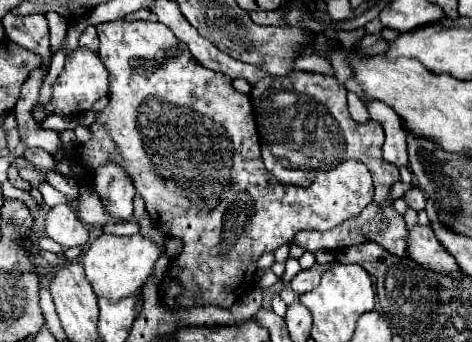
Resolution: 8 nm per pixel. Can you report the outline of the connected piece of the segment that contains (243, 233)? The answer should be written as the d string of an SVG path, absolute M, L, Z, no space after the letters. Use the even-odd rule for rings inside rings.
M114 20L114 22L106 22L106 24L98 24L98 38L100 38L100 50L98 56L102 60L102 64L106 66L106 70L110 72L110 92L108 92L108 106L98 114L98 118L94 120L94 124L88 128L90 130L90 140L84 144L76 146L76 160L82 168L90 168L88 176L94 176L94 172L110 162L110 136L120 152L120 156L124 158L124 162L116 162L120 168L126 170L126 174L132 178L136 192L144 198L146 202L146 210L152 218L152 222L168 236L168 238L178 238L184 245L184 249L180 254L171 261L170 267L166 272L161 283L160 296L162 296L162 304L170 310L178 310L178 308L196 308L196 306L232 306L248 288L250 284L254 284L254 272L256 272L256 260L264 254L264 252L274 252L276 248L280 248L282 244L290 244L294 234L300 230L330 230L336 228L340 222L360 214L374 198L374 184L372 184L372 174L370 170L356 162L356 160L346 160L342 164L338 164L336 168L328 170L328 172L320 172L316 176L316 180L308 186L308 188L300 188L300 186L282 186L272 182L268 170L262 164L260 158L260 142L258 142L258 132L256 132L256 124L254 124L254 116L252 116L252 104L250 104L250 96L248 94L240 94L232 88L232 80L226 78L224 74L218 74L214 70L208 70L204 66L200 66L200 62L196 62L196 58L192 58L188 46L184 42L180 42L172 30L160 22L126 22L126 20Z

